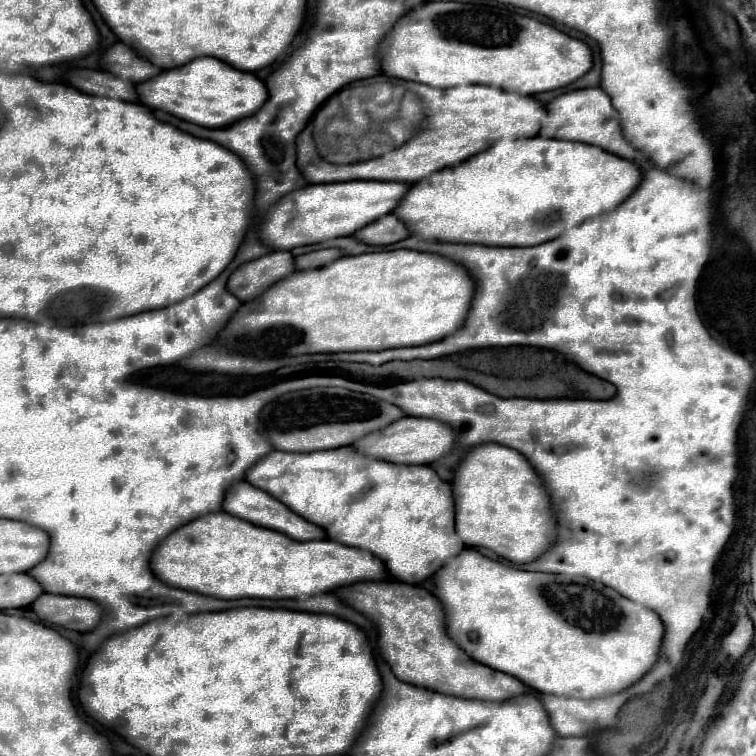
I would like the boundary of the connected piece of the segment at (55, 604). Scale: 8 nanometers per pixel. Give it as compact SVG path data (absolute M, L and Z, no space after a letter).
M45 592L31 604L31 608L39 618L77 632L89 632L101 620L99 606L87 598L57 596Z

